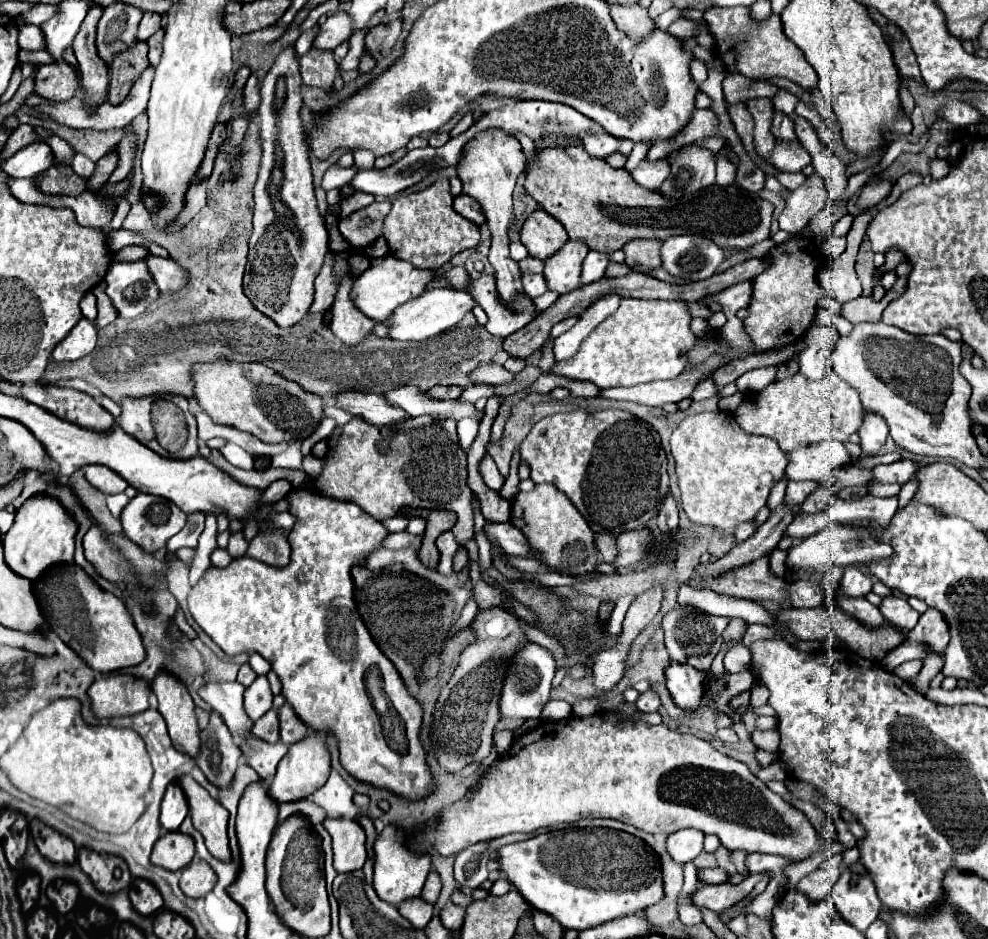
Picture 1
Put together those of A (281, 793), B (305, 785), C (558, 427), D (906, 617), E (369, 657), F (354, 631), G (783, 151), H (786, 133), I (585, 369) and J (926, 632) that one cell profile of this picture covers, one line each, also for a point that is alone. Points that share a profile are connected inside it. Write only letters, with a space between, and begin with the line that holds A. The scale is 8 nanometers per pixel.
A B
C
D
E F
G
H
I
J

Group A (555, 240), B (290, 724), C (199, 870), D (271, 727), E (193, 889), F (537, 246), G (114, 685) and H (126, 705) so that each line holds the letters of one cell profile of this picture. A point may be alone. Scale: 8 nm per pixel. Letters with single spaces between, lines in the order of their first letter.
A F
B
C E
D
G H

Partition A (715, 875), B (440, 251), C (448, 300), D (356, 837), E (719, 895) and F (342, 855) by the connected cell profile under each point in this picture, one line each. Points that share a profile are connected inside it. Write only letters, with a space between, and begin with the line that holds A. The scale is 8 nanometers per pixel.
A
B
C
D F
E

